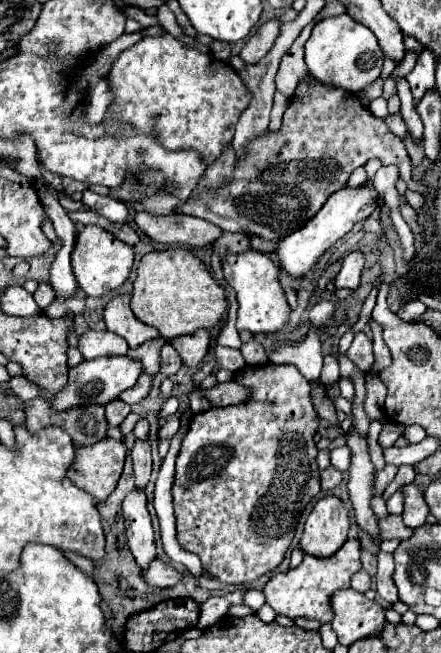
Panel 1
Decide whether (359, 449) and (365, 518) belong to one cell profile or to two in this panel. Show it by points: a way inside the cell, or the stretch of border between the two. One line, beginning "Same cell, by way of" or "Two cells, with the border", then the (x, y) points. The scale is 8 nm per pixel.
Same cell, by way of (361, 484)

